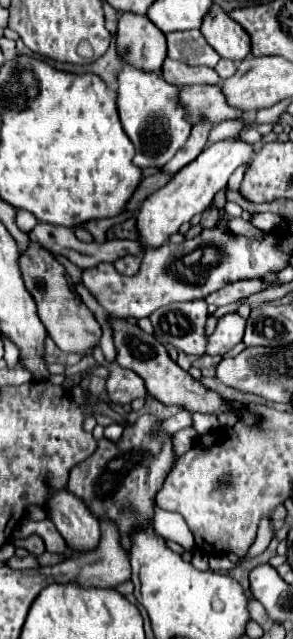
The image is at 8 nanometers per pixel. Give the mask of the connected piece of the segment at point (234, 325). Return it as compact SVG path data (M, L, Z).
M239 314L221 316L215 332L209 336L207 354L209 356L227 354L233 346L237 346L243 340L243 330L245 330L245 318L241 318Z

